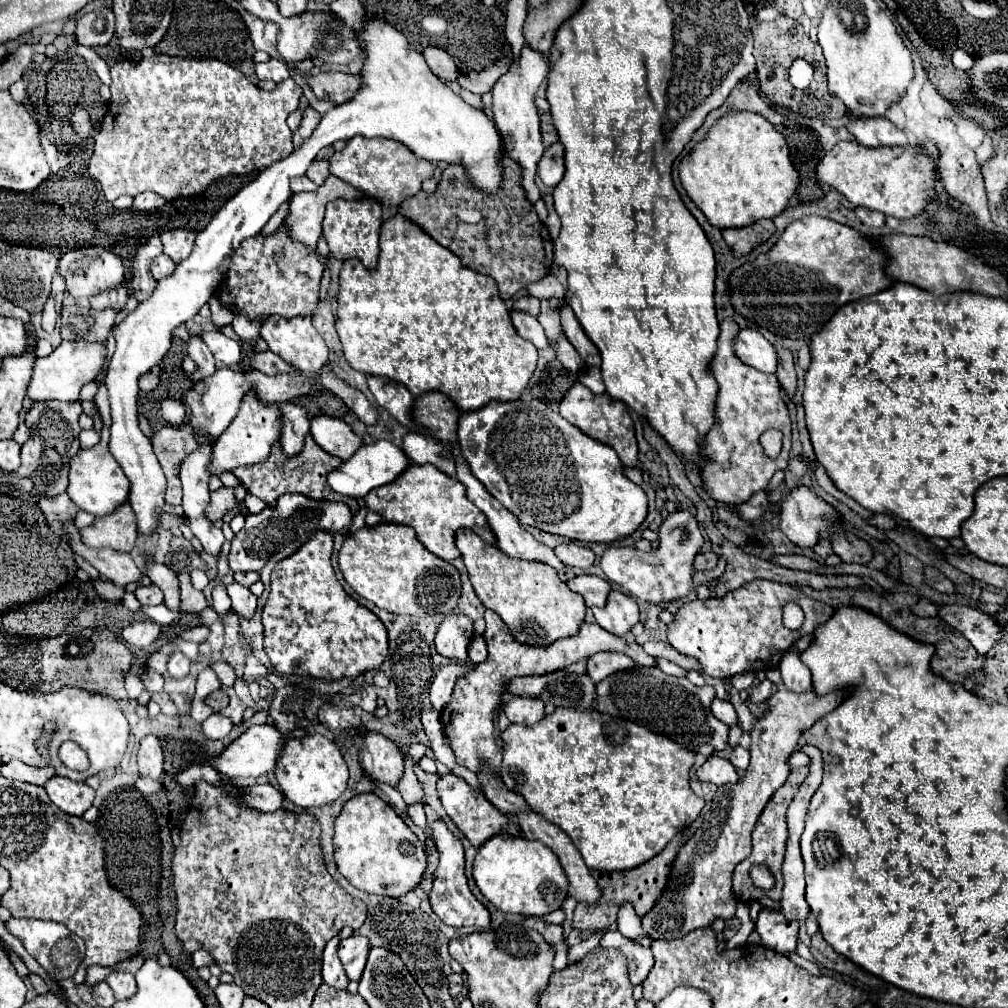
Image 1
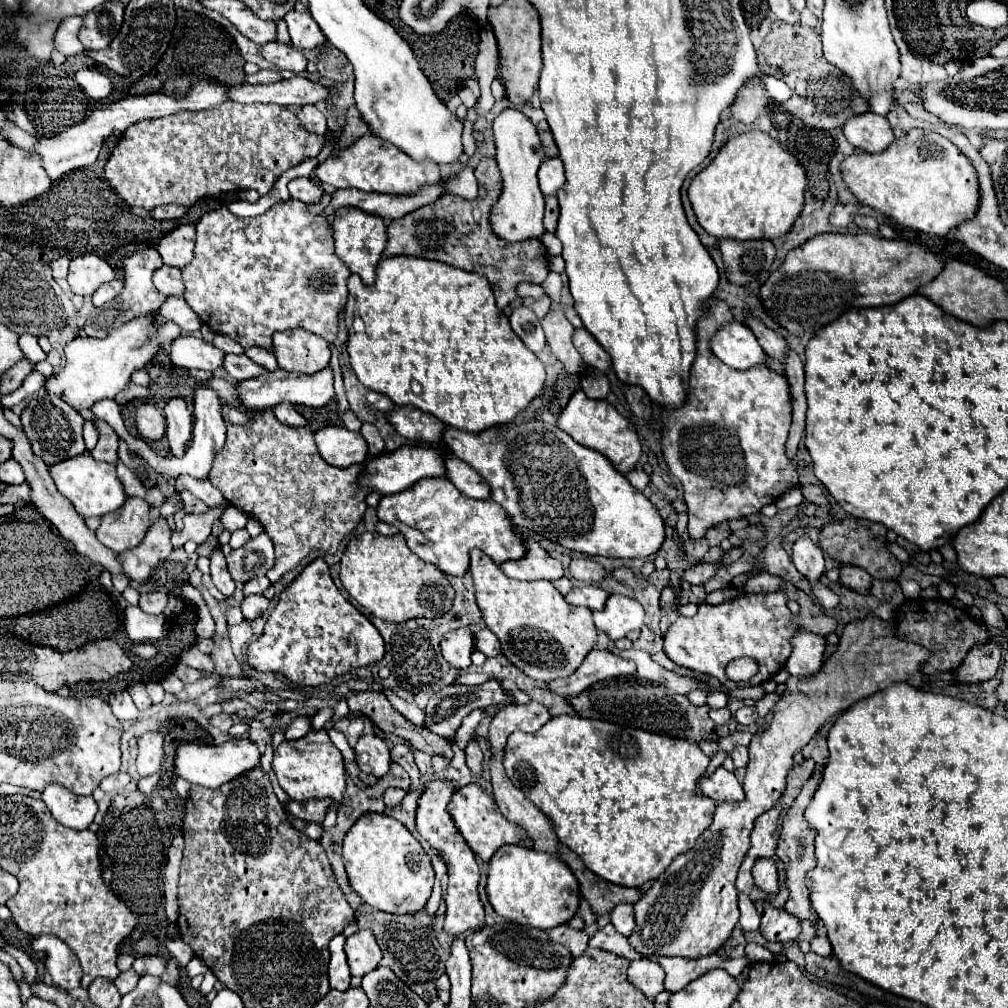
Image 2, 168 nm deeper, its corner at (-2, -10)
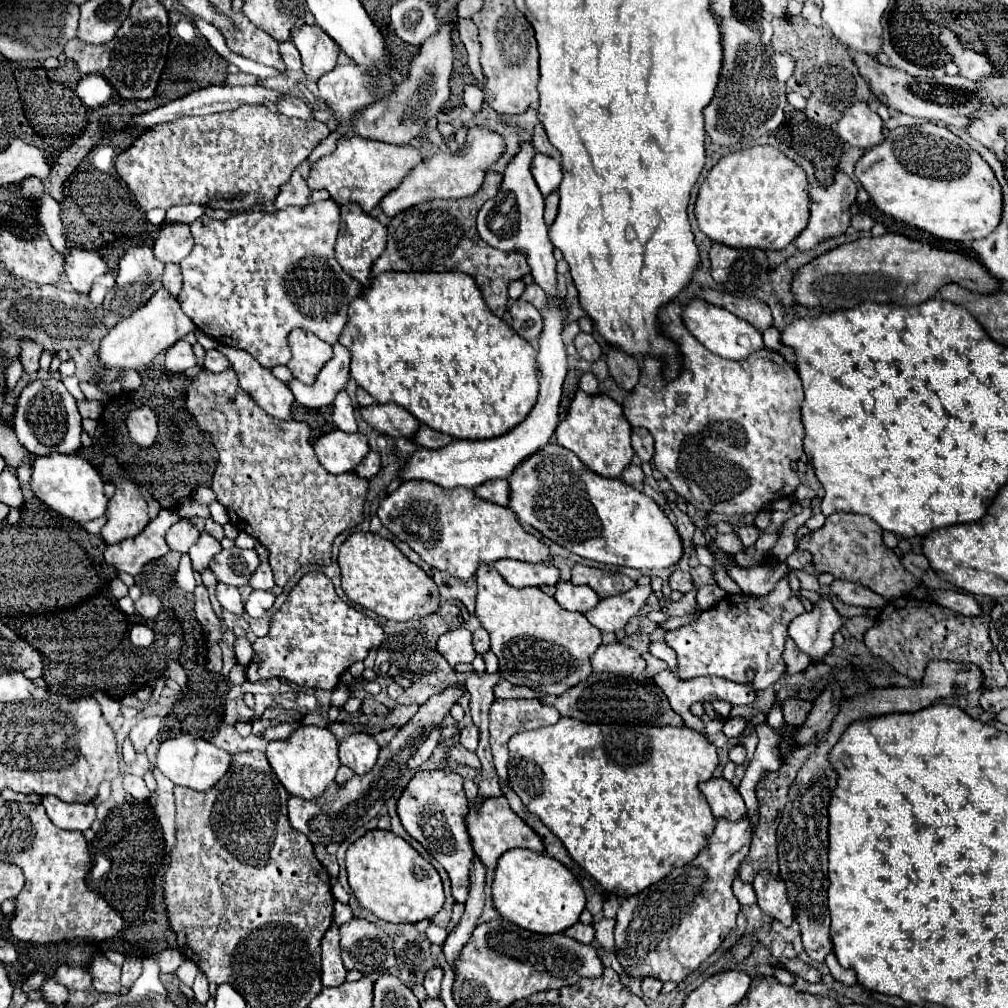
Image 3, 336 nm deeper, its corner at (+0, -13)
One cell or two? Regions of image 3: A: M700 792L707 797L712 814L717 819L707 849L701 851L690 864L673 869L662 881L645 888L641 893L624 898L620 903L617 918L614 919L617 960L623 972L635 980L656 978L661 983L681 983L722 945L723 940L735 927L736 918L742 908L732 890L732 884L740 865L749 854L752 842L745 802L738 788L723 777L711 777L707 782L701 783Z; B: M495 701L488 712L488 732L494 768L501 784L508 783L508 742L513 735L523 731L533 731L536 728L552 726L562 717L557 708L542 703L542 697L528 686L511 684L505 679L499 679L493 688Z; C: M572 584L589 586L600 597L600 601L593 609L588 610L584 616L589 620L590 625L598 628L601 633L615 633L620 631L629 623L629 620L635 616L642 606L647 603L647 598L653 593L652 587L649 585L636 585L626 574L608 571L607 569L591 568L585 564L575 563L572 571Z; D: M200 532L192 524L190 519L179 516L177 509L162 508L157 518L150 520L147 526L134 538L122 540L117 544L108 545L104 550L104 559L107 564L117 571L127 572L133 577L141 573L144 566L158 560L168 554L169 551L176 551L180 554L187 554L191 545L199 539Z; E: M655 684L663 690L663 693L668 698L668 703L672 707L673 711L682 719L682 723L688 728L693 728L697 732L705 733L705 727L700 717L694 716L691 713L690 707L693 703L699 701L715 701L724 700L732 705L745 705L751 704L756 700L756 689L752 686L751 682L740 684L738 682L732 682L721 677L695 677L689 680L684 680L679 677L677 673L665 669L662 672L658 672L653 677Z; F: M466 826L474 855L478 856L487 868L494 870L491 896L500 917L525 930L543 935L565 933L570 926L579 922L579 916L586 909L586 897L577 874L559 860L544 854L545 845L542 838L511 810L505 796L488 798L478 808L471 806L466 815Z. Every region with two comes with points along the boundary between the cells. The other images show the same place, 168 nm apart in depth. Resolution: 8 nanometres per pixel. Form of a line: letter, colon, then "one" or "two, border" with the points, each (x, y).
A: two, border (745, 817), (737, 821), (731, 821), (724, 817), (717, 819)
B: two, border (537, 695), (533, 697), (495, 698)
C: two, border (636, 585), (624, 592), (600, 598)
D: two, border (181, 519), (164, 535), (170, 550)
E: one
F: two, border (543, 853), (522, 847), (509, 849), (497, 860), (495, 870)

